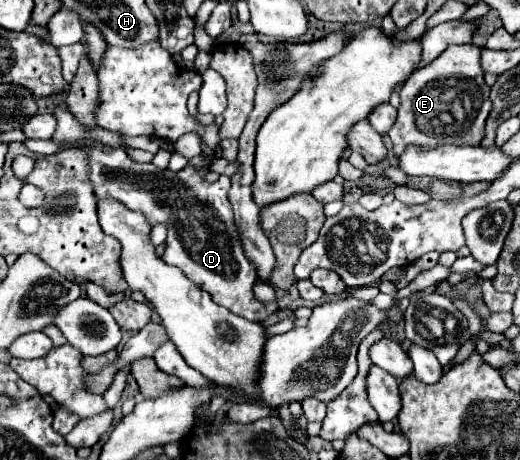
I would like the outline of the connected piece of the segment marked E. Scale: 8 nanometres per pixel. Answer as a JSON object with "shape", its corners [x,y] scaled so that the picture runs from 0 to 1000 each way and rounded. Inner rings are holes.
{"shape":[[[869,98],[862,102],[842,128],[835,128],[831,137],[823,137],[819,146],[812,146],[808,154],[796,154],[792,167],[785,172],[785,180],[777,180],[773,198],[769,198],[769,237],[765,237],[765,259],[750,285],[750,302],[758,311],[754,333],[762,341],[769,341],[781,324],[781,315],[804,315],[815,324],[835,324],[846,315],[923,315],[927,298],[931,298],[931,272],[938,259],[938,246],[946,237],[946,224],[938,215],[938,198],[942,189],[931,180],[931,154],[923,146],[923,107],[915,98]],[[888,228],[892,237],[892,254],[877,250]]]}

